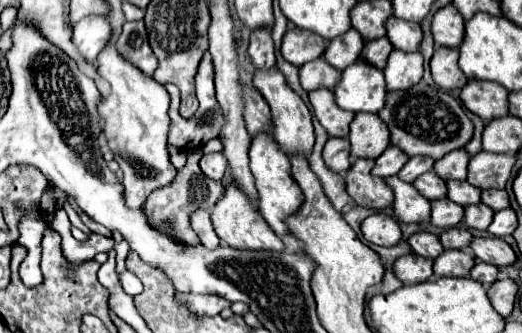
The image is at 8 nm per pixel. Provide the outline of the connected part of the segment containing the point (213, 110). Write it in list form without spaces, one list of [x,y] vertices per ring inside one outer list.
[[[203,54],[199,72],[195,76],[195,90],[199,100],[199,110],[195,112],[195,118],[185,120],[179,116],[179,112],[169,110],[171,118],[169,144],[179,150],[203,148],[205,142],[215,138],[223,126],[223,114],[215,100],[215,90],[213,90],[211,54]]]

